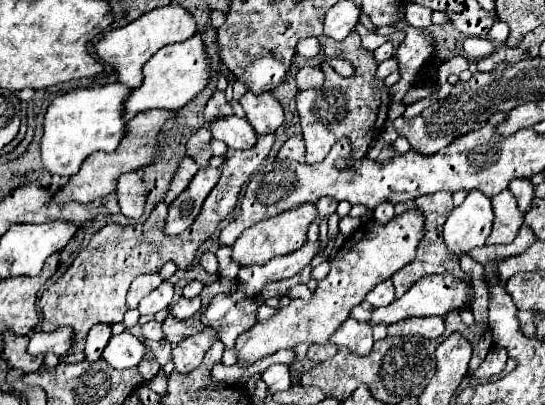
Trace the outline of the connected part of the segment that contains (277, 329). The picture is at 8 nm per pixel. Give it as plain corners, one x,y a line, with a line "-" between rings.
409,210
409,212
393,218
389,222
389,226
379,226
379,222
375,222
373,218
365,224
361,224
359,230
355,230
345,240
345,244
339,248
339,252
331,260
331,272
323,280
319,280
319,286
315,288
313,300
309,304
297,298
289,306
283,306
273,318
257,322
251,330
237,336
237,340
235,340
237,362
243,366
249,366
249,364
259,362
265,356
271,356
271,354
285,350
285,348
295,348
297,344
303,344
303,342
309,346
311,344
327,344
331,334
347,320
349,310
353,306
361,304
365,300
365,296
369,294
369,290
373,290
379,282
391,278
397,270
401,270
401,266
405,266
407,262
411,262
415,258
415,250
417,250
417,244
421,242
421,238
423,238
423,216
419,214
419,210

